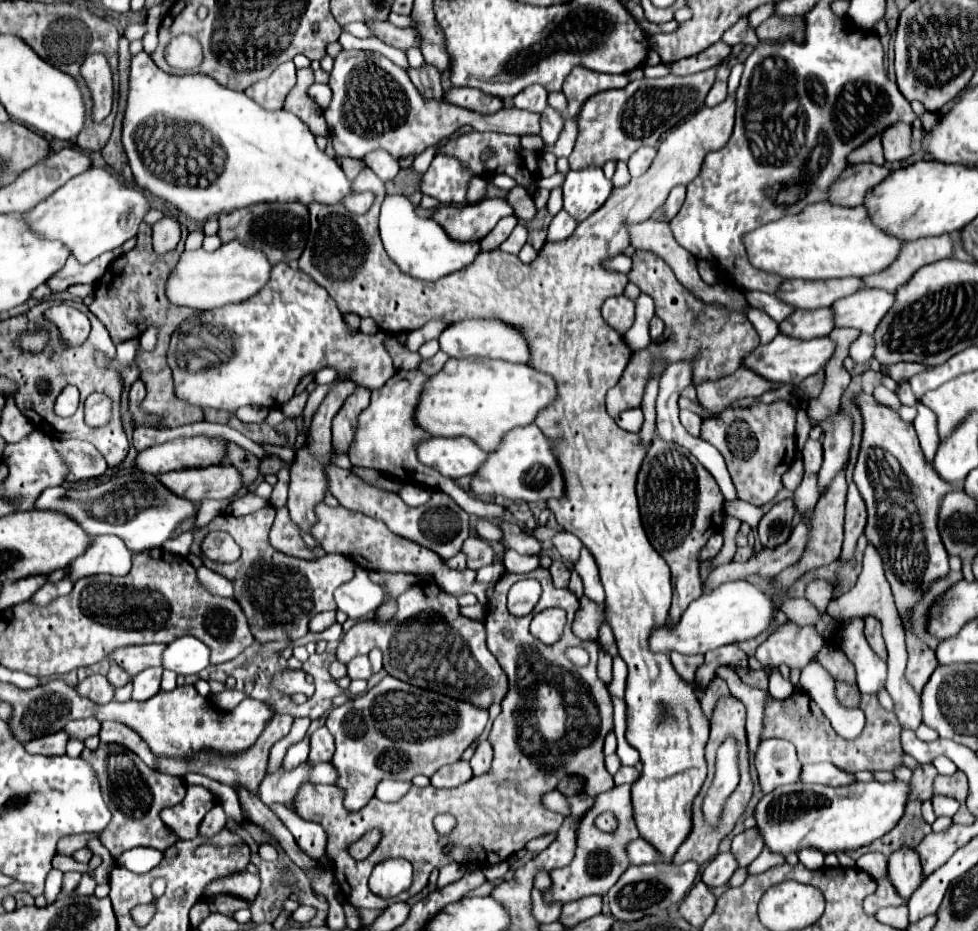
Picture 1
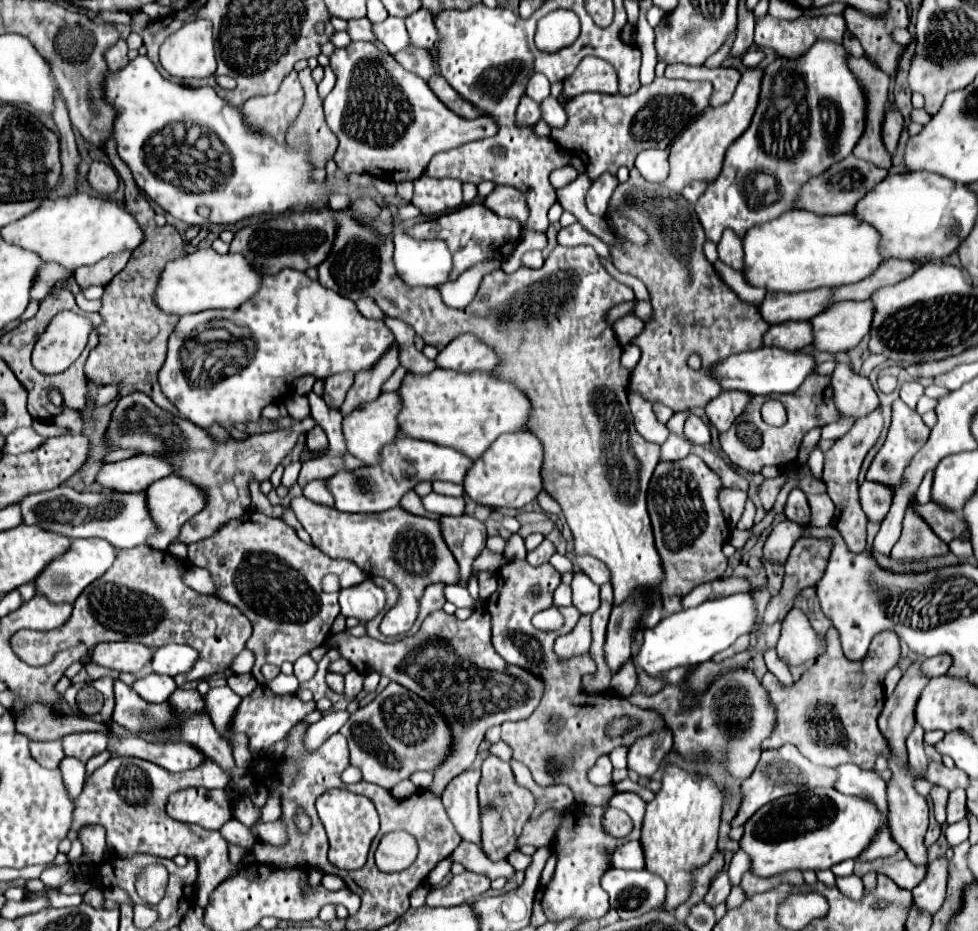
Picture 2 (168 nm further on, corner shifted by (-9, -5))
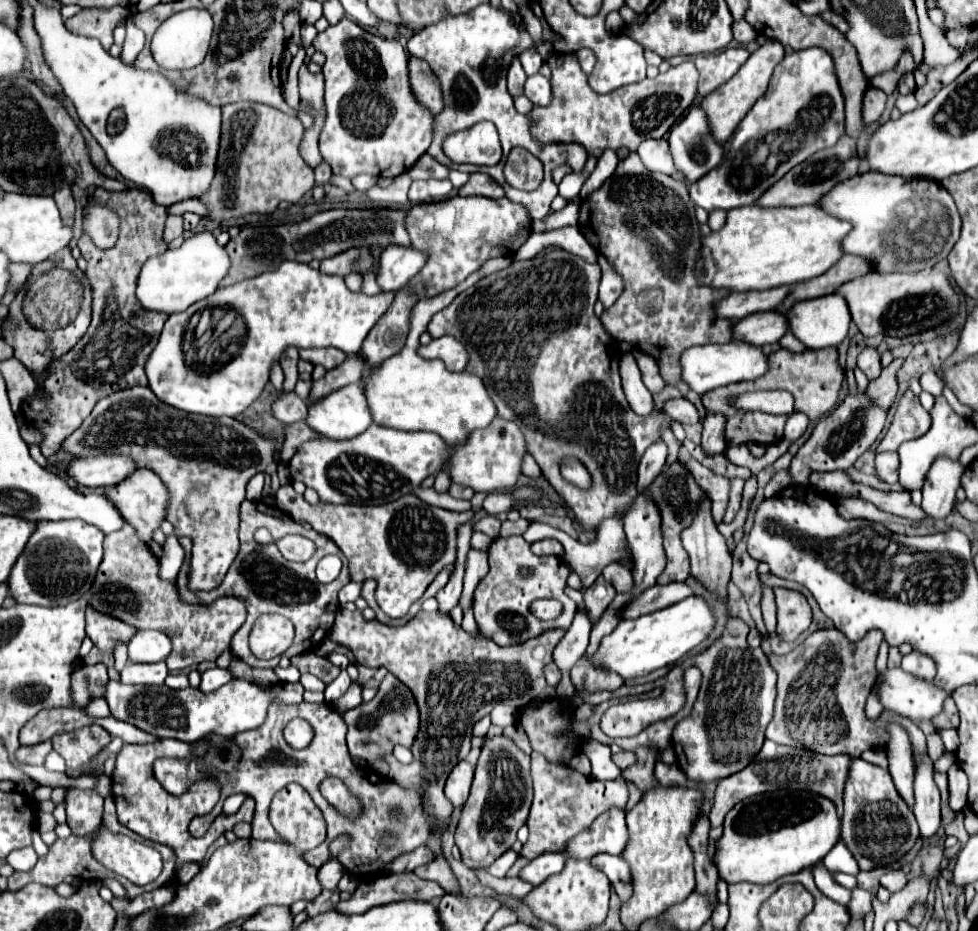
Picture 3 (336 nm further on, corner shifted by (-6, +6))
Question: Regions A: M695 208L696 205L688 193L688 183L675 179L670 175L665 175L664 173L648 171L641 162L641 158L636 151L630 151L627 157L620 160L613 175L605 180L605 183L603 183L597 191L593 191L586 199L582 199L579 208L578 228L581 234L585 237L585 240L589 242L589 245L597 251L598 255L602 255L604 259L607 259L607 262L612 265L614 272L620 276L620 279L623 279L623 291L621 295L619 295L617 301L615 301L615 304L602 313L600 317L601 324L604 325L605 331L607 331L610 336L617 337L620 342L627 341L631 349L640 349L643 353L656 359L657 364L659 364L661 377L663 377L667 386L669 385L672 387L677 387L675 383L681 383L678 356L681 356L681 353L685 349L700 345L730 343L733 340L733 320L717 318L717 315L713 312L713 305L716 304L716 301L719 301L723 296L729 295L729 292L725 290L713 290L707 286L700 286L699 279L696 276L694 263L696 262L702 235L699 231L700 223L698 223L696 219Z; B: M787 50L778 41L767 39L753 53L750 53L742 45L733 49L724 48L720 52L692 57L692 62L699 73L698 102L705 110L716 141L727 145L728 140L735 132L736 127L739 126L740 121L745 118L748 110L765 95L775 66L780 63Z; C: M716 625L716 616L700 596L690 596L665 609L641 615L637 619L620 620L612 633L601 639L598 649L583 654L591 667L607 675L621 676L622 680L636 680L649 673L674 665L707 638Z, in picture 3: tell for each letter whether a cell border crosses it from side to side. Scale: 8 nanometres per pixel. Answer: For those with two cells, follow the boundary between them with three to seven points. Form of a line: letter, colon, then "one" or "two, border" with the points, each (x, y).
A: one
B: two, border (750, 53), (725, 82), (698, 99)
C: one

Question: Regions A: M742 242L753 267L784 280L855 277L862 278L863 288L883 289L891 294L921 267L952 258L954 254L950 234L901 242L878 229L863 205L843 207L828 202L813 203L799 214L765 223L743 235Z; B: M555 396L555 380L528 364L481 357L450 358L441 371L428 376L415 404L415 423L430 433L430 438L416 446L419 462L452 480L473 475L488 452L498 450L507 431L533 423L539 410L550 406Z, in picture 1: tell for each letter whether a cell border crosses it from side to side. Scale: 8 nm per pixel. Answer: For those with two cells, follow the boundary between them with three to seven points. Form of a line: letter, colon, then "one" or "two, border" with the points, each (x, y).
A: two, border (902, 242), (897, 257), (889, 266), (873, 274), (867, 274), (862, 278)
B: two, border (430, 436), (467, 436), (482, 450), (487, 452)

